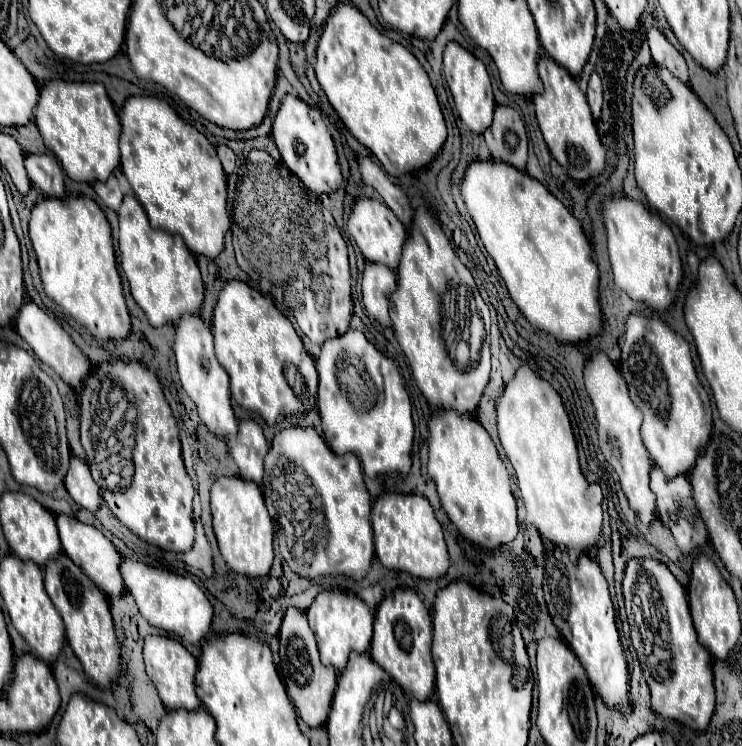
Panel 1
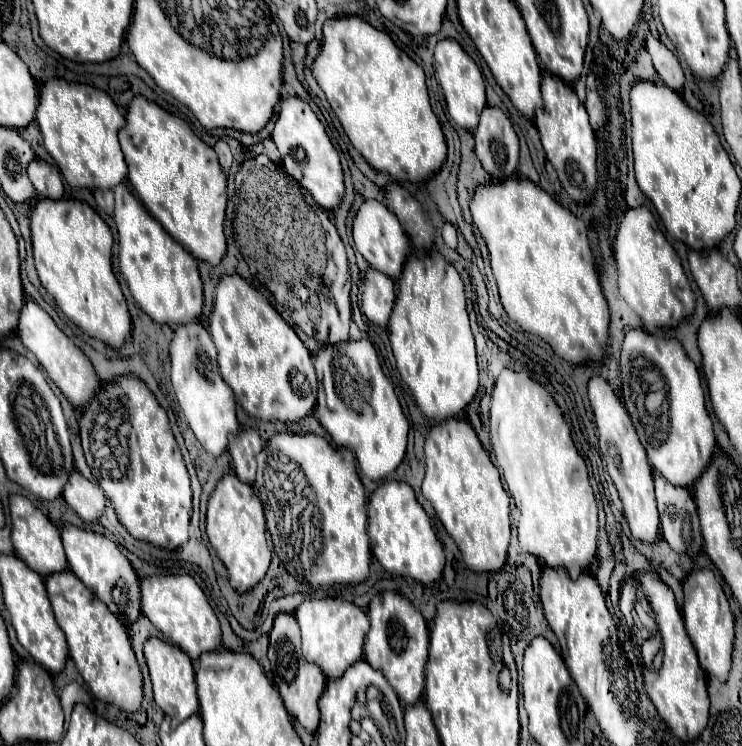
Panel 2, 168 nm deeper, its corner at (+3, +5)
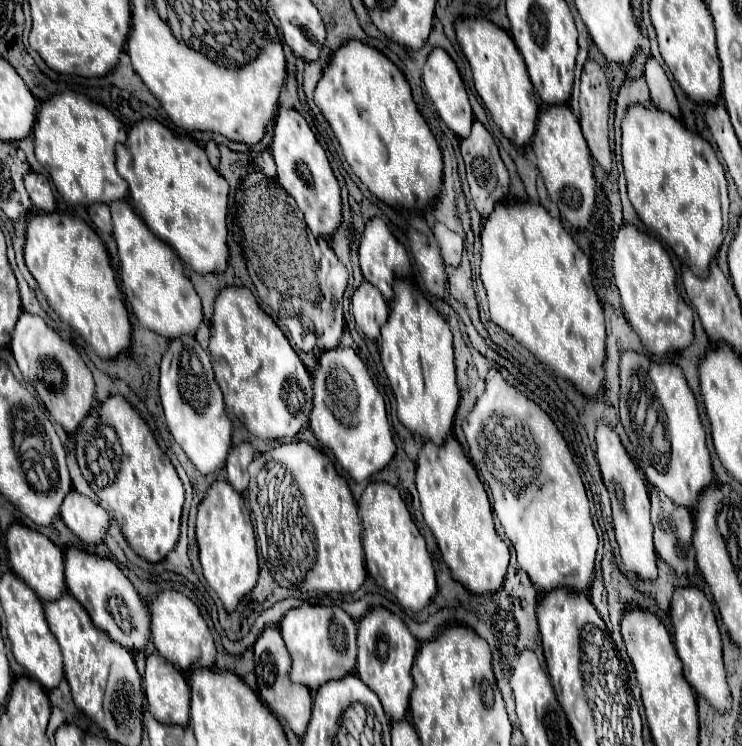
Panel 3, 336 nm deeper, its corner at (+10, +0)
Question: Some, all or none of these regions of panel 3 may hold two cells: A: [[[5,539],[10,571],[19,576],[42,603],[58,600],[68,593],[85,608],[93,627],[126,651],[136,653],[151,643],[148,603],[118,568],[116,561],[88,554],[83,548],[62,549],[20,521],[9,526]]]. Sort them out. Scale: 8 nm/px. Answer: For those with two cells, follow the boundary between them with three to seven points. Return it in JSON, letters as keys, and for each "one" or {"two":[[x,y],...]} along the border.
{"A":{"two":[[64,549],[63,573],[67,592]]}}

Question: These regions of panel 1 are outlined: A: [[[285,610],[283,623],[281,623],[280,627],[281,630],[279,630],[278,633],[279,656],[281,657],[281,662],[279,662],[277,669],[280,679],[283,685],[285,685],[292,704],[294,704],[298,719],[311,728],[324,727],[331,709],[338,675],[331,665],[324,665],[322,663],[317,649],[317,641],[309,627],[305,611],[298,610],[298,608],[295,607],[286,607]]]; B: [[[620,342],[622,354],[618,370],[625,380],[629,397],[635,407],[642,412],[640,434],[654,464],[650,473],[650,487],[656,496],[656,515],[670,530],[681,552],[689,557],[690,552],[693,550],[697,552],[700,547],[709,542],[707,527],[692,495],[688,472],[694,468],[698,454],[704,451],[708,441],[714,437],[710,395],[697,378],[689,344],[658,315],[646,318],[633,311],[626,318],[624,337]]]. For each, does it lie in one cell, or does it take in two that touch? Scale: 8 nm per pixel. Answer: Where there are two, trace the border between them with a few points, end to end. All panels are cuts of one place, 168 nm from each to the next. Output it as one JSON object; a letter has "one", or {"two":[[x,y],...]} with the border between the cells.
{"A":"one","B":{"two":[[654,467],[657,466],[669,477],[679,474],[687,475]]}}

